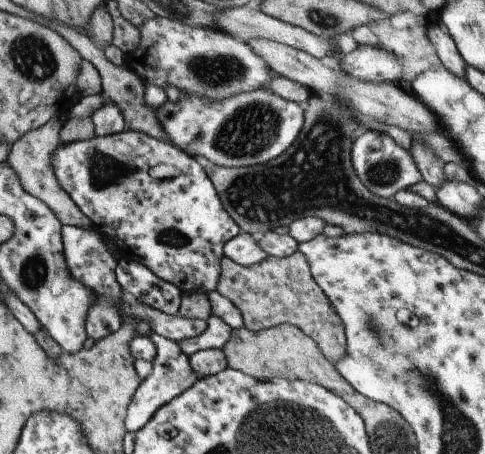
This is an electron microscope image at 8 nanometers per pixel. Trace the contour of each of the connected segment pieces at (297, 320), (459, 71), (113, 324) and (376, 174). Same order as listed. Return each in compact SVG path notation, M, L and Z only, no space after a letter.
M297 251L287 258L265 258L253 266L239 266L223 256L219 268L215 291L238 308L243 327L247 330L261 331L280 323L289 323L299 327L305 336L314 340L329 362L335 364L345 354L343 324L324 292L313 280L302 252Z
M440 23L438 25L427 25L427 38L435 49L443 68L447 72L451 72L453 76L459 76L465 80L463 68L466 64L457 52L455 43L449 38L446 29Z
M63 225L60 235L65 266L71 274L71 278L75 278L77 282L81 282L83 286L93 290L97 296L95 302L89 306L85 320L83 320L85 336L91 338L93 342L101 340L101 338L113 334L121 326L119 302L124 301L124 293L115 278L115 266L117 266L119 258L116 257L116 252L112 248L107 248L103 244L103 239L93 230Z
M376 130L363 131L363 134L352 140L350 161L355 174L367 190L381 198L392 198L399 190L409 188L422 180L409 153L397 145L387 133Z

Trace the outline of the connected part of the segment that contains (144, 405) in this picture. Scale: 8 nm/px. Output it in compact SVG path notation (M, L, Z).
M153 332L149 335L149 340L153 342L156 350L152 360L152 370L139 383L137 390L133 393L131 402L129 402L129 406L127 406L127 414L125 415L125 422L123 422L127 432L139 430L160 406L163 406L163 404L169 402L190 386L193 386L197 379L200 378L189 366L189 355L183 354L181 348L177 346L174 340Z

